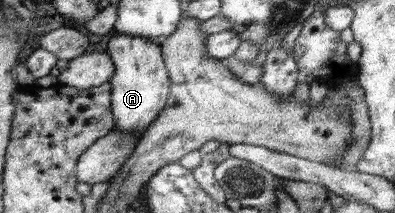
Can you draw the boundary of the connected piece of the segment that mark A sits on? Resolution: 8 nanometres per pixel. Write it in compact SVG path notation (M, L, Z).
M113 33L106 52L114 63L111 84L112 112L115 118L114 129L135 134L139 139L149 124L157 119L165 107L170 94L170 79L160 45L123 33Z

